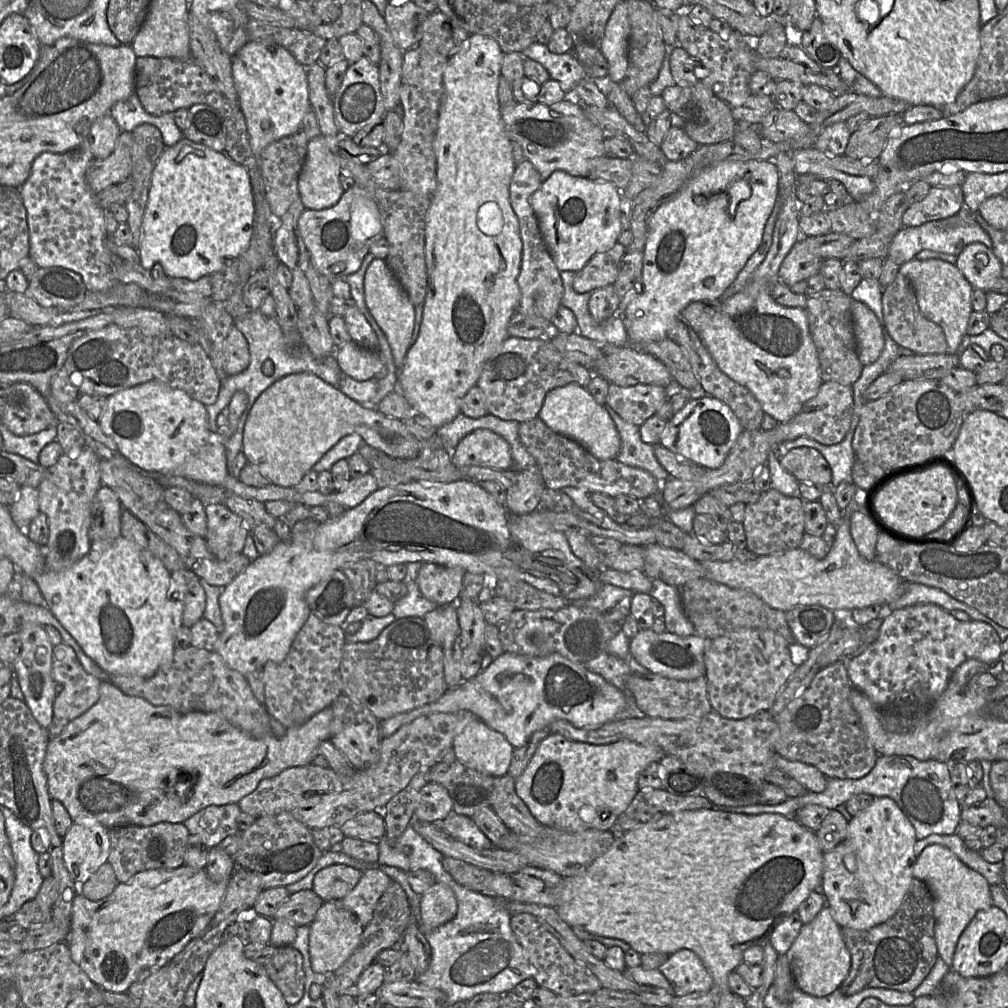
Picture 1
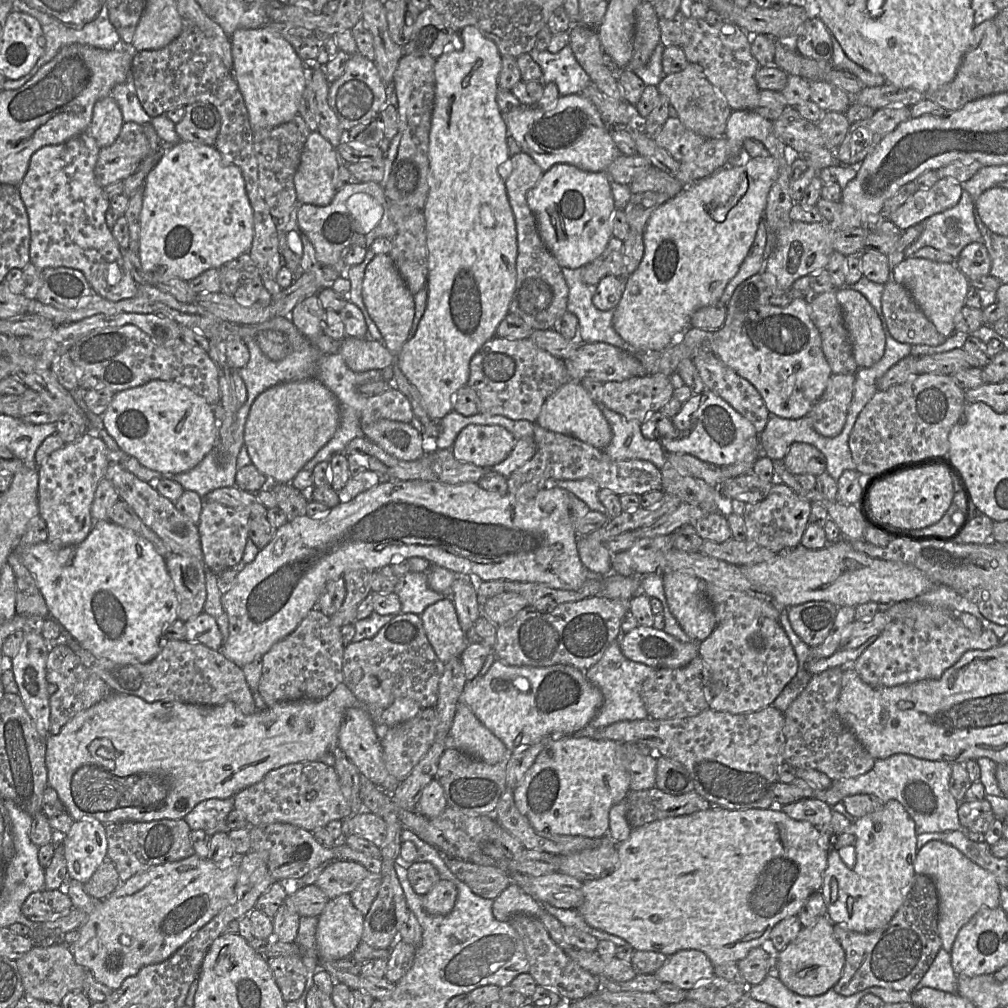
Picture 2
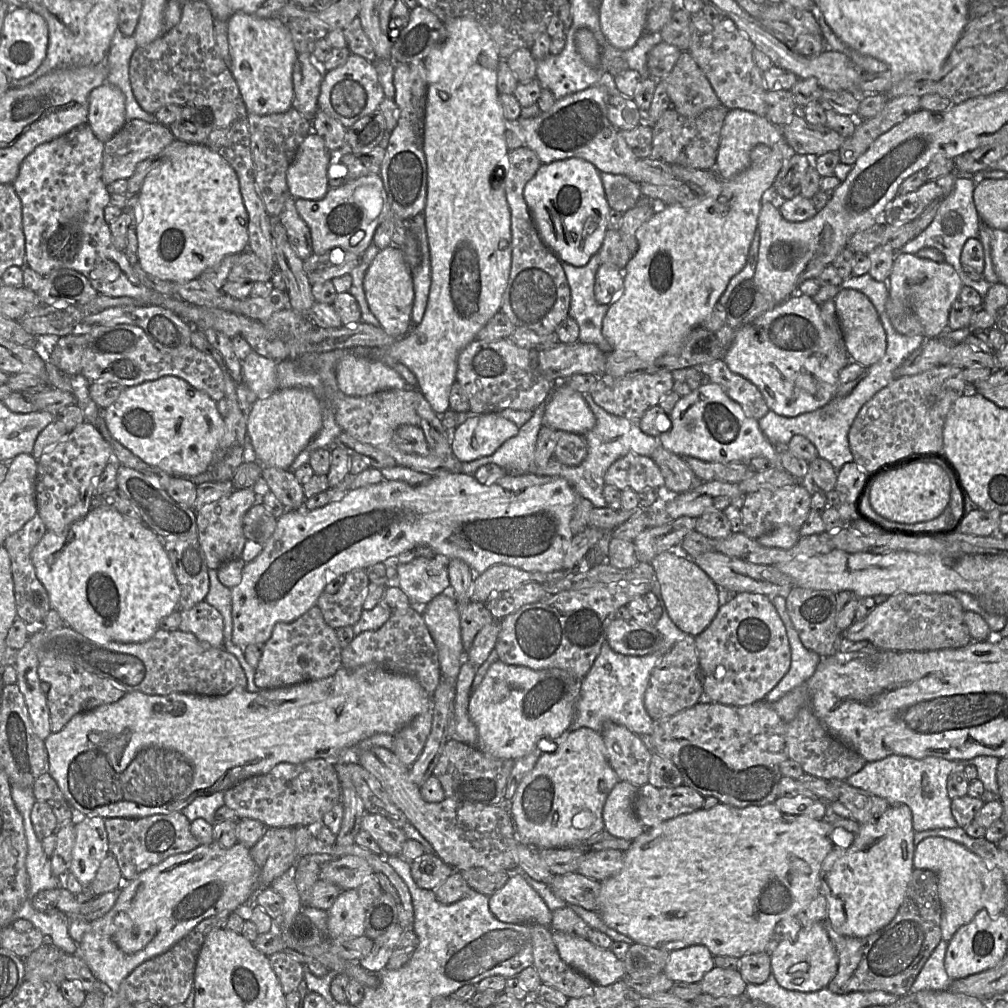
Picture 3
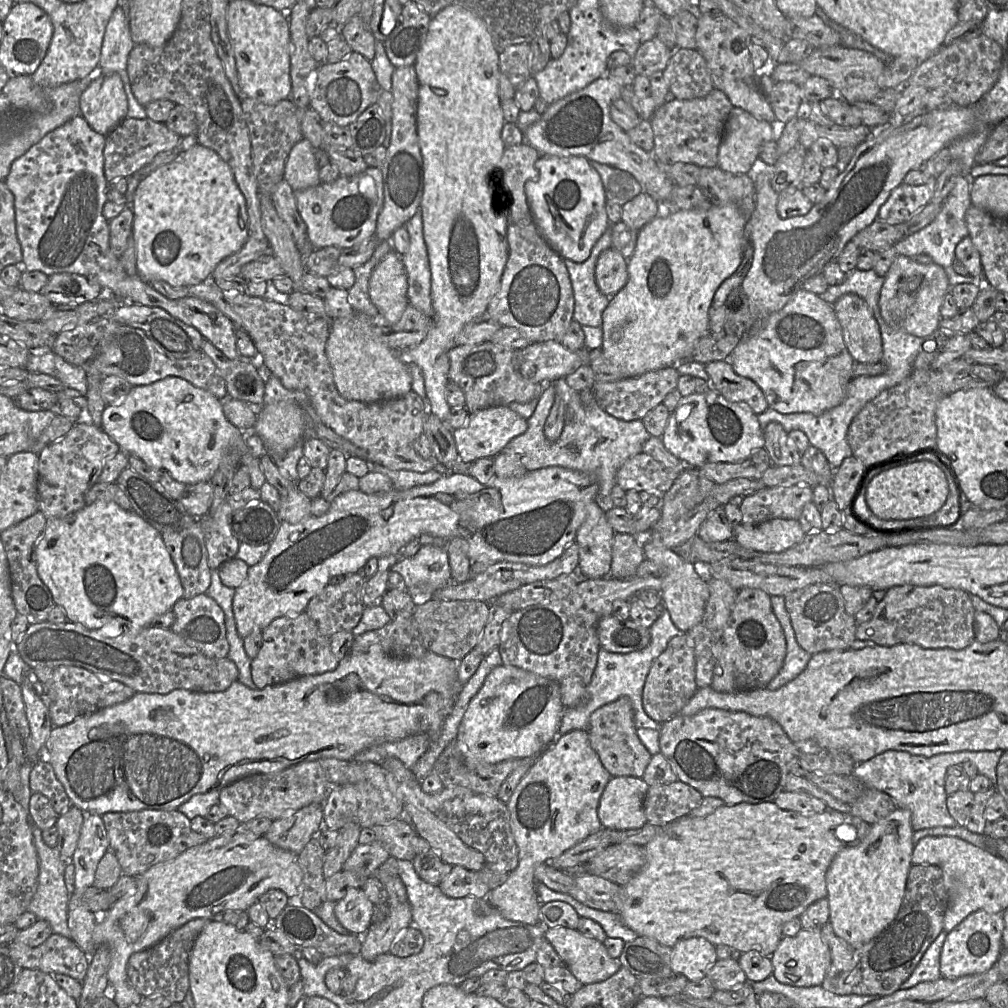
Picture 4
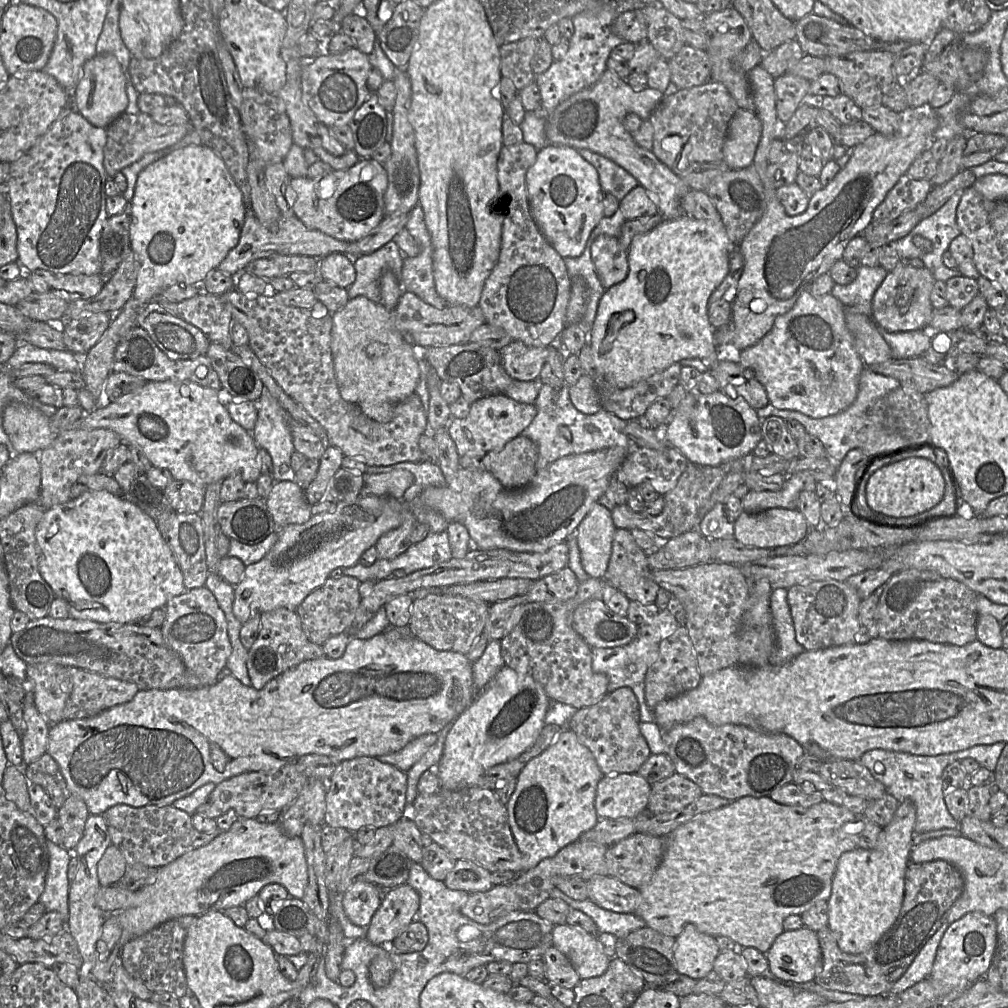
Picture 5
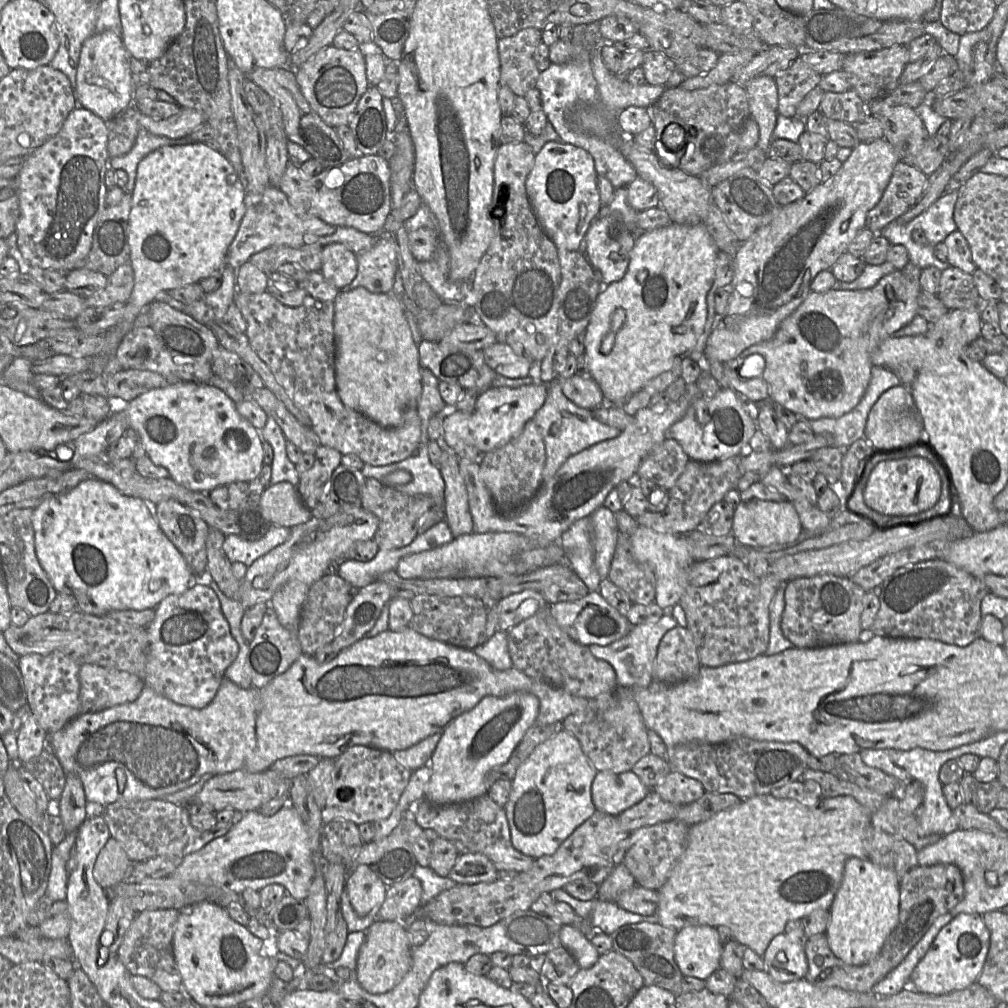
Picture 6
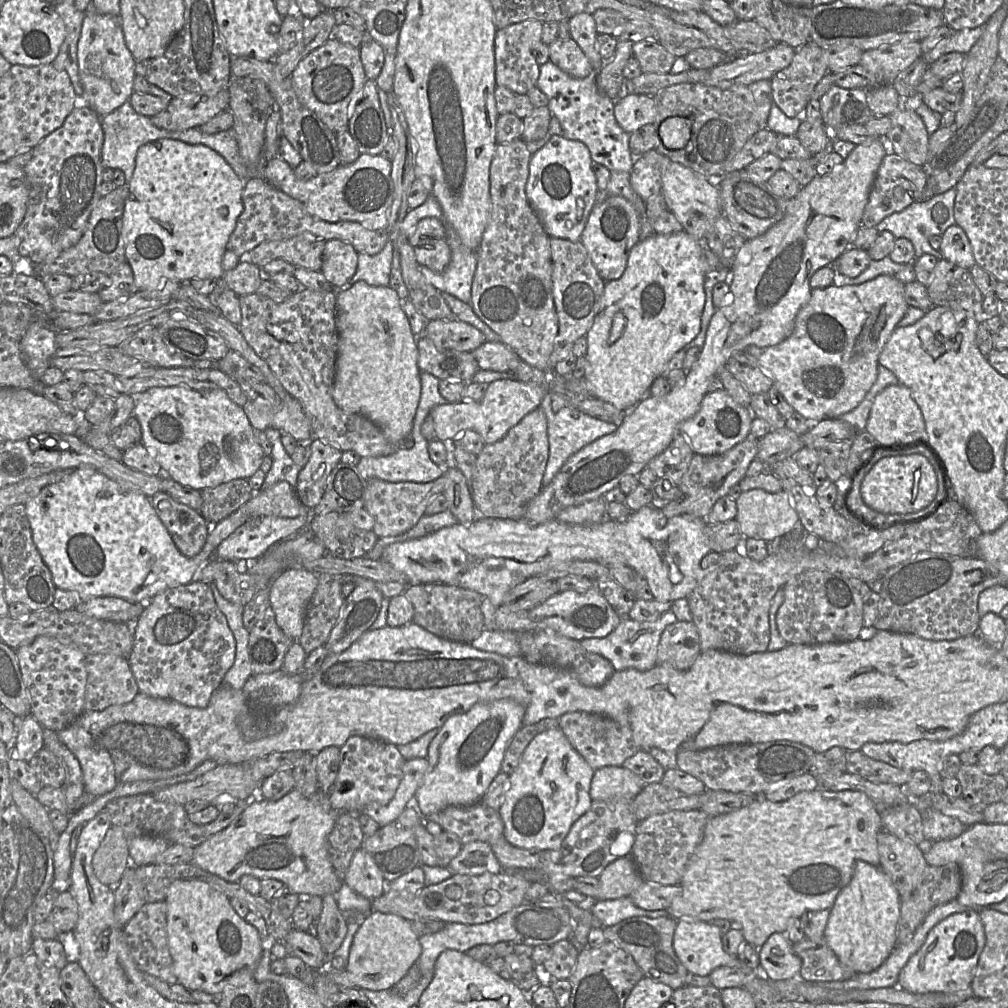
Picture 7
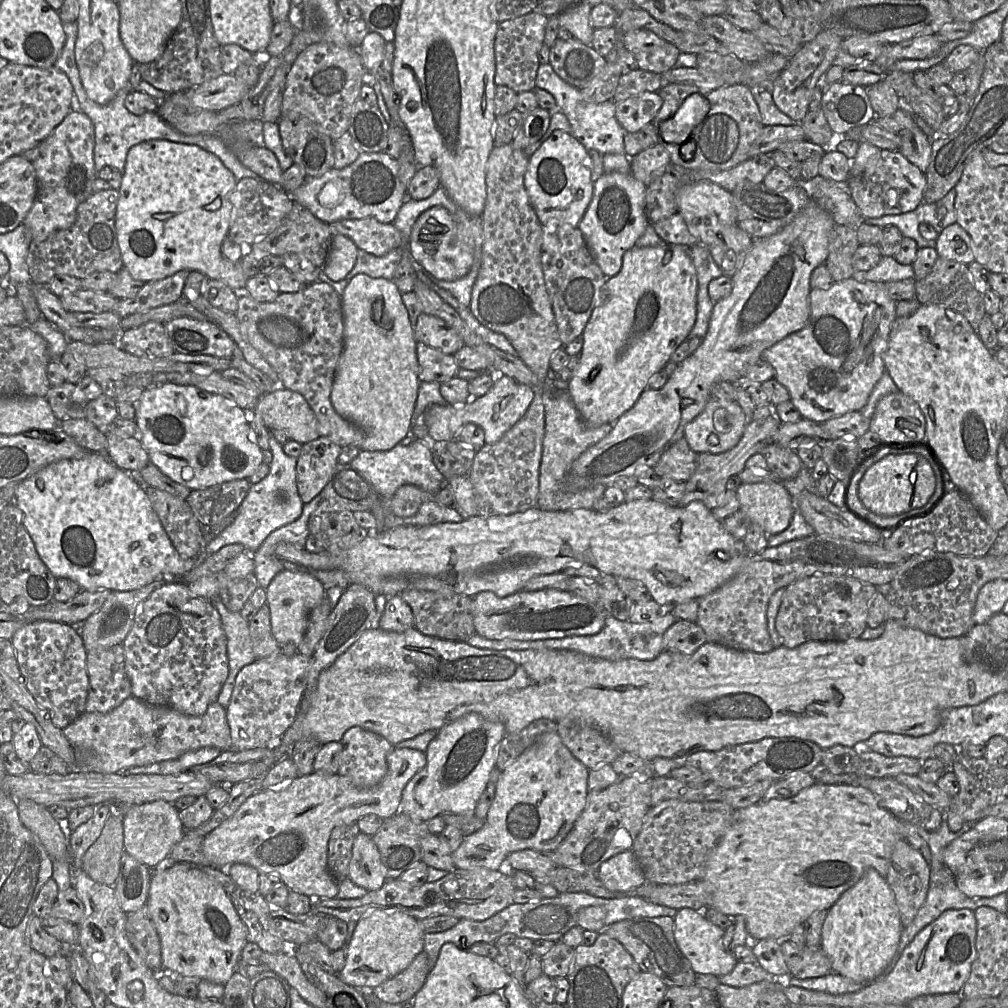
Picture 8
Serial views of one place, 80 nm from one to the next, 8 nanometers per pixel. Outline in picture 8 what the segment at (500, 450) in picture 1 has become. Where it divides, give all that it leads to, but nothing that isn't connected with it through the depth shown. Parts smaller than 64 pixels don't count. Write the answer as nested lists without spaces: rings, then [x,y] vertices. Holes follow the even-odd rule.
[[[494,372],[494,384],[481,397],[471,397],[461,405],[431,405],[424,413],[424,423],[428,436],[436,442],[447,443],[454,439],[457,431],[467,423],[474,423],[484,431],[485,443],[498,442],[526,413],[534,398],[534,391],[529,386],[519,383],[502,372]]]

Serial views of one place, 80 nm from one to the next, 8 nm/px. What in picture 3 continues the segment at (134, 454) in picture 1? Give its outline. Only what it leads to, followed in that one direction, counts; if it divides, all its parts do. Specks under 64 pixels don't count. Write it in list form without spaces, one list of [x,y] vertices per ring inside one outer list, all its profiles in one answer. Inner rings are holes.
[[[172,375],[163,376],[156,380],[146,381],[135,386],[126,387],[118,399],[102,411],[104,411],[104,419],[106,420],[108,430],[117,441],[131,450],[147,464],[162,469],[172,477],[192,477],[207,471],[212,462],[216,448],[225,432],[225,419],[218,410],[217,402],[206,392],[195,388],[184,379]]]

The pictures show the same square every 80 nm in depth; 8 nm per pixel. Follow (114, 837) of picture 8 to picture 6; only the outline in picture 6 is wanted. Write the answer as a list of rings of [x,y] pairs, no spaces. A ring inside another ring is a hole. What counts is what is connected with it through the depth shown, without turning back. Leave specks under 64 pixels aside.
[[[110,837],[97,855],[93,875],[96,882],[104,889],[120,883],[125,872],[133,863],[124,848],[115,838]]]

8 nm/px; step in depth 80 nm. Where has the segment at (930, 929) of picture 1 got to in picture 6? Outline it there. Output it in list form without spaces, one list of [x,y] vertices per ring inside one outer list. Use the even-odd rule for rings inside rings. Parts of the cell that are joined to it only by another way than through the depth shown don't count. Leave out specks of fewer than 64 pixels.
[[[954,864],[916,866],[900,880],[900,905],[898,923],[884,943],[879,955],[871,962],[852,966],[837,958],[829,947],[825,933],[816,934],[805,940],[808,971],[805,980],[822,987],[837,987],[860,993],[870,992],[890,971],[897,967],[910,950],[919,942],[941,915],[950,912],[964,896],[961,870]]]

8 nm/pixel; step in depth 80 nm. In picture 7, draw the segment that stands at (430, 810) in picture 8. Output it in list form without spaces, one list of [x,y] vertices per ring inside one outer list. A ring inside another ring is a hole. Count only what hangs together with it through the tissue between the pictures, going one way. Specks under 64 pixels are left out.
[[[512,700],[480,702],[462,714],[448,717],[428,748],[429,767],[417,789],[413,805],[427,817],[451,806],[468,806],[481,801],[501,764],[507,746],[523,726],[525,707]]]

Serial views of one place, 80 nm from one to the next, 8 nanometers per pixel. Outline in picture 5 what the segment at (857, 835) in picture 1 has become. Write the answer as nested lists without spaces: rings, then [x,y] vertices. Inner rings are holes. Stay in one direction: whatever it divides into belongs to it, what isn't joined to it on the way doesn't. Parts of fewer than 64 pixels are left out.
[[[913,802],[899,804],[891,822],[882,828],[877,844],[872,849],[858,847],[844,852],[838,859],[832,880],[828,904],[828,927],[834,934],[838,947],[847,954],[860,954],[875,944],[896,921],[904,899],[904,880],[910,853],[913,848],[916,808]]]

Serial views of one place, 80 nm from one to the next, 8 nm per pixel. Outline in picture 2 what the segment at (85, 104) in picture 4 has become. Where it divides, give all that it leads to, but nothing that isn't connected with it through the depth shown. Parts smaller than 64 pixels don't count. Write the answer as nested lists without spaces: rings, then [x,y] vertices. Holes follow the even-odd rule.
[[[108,95],[95,103],[87,131],[98,146],[103,148],[115,142],[123,124],[122,112],[117,102]]]

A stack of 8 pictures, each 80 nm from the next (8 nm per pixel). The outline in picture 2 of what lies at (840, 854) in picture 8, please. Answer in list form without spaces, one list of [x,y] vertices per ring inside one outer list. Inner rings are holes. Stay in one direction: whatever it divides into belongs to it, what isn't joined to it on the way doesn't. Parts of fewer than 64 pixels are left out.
[[[775,806],[739,810],[715,807],[689,815],[667,817],[632,829],[625,841],[617,843],[618,867],[601,879],[583,881],[583,902],[576,910],[589,926],[623,938],[634,950],[659,952],[669,957],[680,950],[695,949],[705,953],[714,967],[728,962],[737,963],[753,948],[768,946],[774,926],[787,917],[798,915],[809,896],[820,891],[829,850],[823,844],[817,827],[807,821],[792,819]]]

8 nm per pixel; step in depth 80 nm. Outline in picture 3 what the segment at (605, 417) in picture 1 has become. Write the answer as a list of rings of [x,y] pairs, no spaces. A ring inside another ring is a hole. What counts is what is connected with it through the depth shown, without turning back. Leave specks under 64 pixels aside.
[[[561,383],[546,400],[542,425],[584,436],[594,428],[596,418],[583,397],[583,393]]]

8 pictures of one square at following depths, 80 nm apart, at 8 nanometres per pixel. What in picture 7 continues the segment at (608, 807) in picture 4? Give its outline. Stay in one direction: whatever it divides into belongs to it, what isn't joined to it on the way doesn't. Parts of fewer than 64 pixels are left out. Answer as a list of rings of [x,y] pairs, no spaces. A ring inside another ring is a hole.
[[[605,766],[594,770],[589,794],[592,801],[634,798],[644,785],[636,774],[623,766]]]

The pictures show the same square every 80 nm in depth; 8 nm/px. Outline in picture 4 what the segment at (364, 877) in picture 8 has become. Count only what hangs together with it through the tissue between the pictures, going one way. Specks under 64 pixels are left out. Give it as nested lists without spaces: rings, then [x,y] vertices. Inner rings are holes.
[[[351,888],[346,895],[335,902],[334,914],[338,922],[352,934],[364,932],[371,925],[374,904],[366,897],[361,888]]]

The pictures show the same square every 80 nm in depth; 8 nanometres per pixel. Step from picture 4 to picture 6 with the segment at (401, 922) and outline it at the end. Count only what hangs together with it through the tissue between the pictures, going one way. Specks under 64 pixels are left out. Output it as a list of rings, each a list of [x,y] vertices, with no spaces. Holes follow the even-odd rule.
[[[411,876],[386,889],[381,906],[376,910],[375,920],[408,922],[421,906],[421,882]]]

